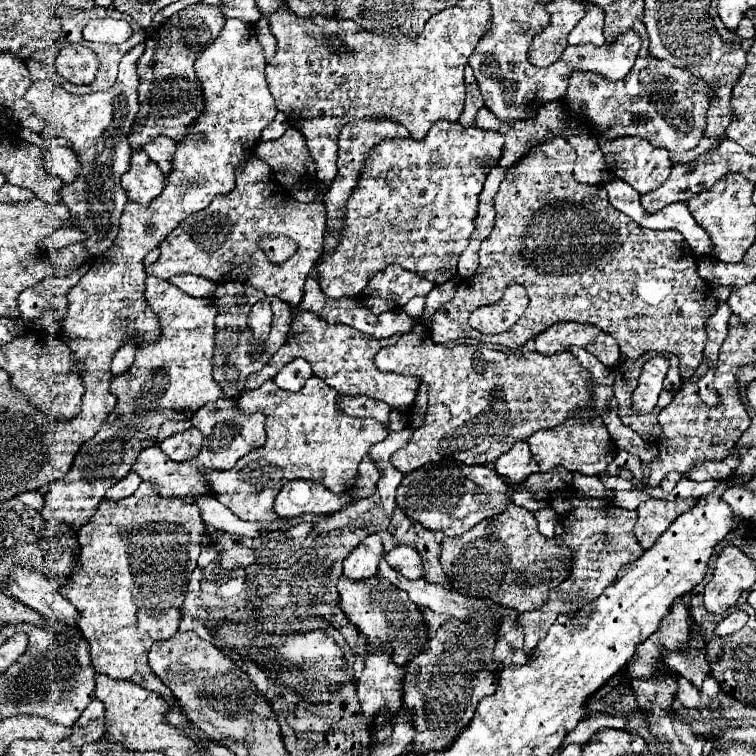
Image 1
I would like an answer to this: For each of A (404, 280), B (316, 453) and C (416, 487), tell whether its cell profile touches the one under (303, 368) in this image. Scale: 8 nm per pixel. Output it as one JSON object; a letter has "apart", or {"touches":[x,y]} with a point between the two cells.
{"A":"apart","B":{"touches":[291,390]},"C":"apart"}

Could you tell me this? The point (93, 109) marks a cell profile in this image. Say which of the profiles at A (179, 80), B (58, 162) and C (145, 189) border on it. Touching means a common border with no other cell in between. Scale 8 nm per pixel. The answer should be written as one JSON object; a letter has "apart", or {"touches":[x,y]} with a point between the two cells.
{"A":{"touches":[137,98]},"B":{"touches":[79,166]},"C":{"touches":[121,177]}}

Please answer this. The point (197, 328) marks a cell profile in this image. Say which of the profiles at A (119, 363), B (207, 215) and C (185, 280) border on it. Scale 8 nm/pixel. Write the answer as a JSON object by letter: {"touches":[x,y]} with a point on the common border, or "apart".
{"A":{"touches":[131,365]},"B":{"touches":[158,276]},"C":{"touches":[186,292]}}

